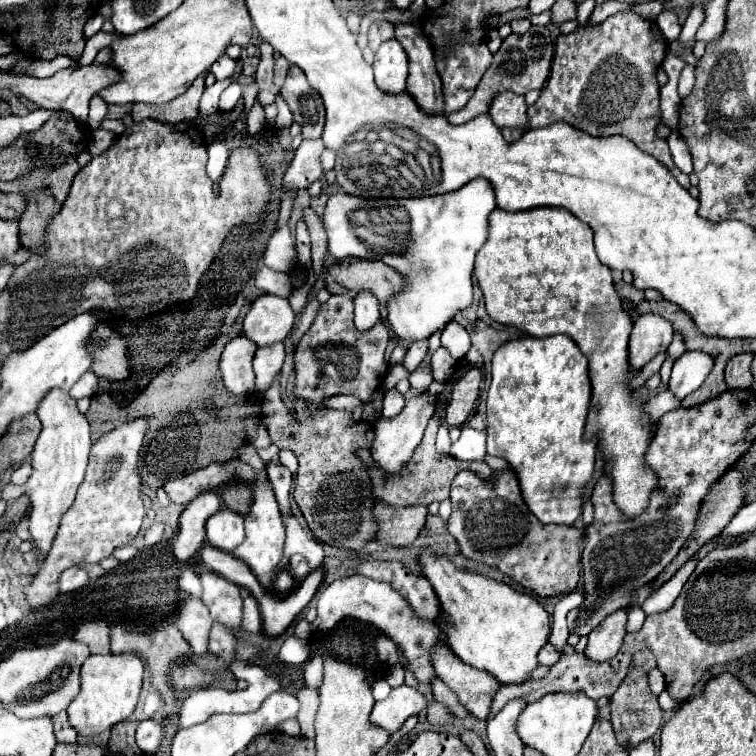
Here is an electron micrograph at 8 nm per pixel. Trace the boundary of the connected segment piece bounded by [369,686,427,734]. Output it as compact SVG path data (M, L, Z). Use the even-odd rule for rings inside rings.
M399 686L399 688L393 688L383 702L375 702L369 720L371 724L393 734L403 726L403 722L409 716L419 714L425 706L427 706L427 700L419 690L409 686Z

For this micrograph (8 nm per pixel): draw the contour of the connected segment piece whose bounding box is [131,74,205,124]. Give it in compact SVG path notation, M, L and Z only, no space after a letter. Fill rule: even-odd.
M205 74L199 76L183 96L171 100L169 104L163 104L163 106L133 104L133 110L131 110L133 122L141 122L141 120L147 120L147 118L157 120L157 122L165 122L165 124L195 120L197 114L199 114L199 100L201 100L201 94L205 90L203 80L205 80Z

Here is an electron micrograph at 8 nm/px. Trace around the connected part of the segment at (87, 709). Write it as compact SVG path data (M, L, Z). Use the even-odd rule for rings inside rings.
M133 654L89 656L81 666L81 690L67 708L69 724L79 732L79 736L93 738L109 730L111 726L127 720L137 706L141 680L143 680L143 662Z

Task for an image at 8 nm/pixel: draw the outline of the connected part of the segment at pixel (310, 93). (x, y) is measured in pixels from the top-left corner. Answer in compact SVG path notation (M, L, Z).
M291 66L281 88L281 96L291 108L293 120L301 126L301 138L321 138L325 126L325 106L319 92L311 88L301 68Z

